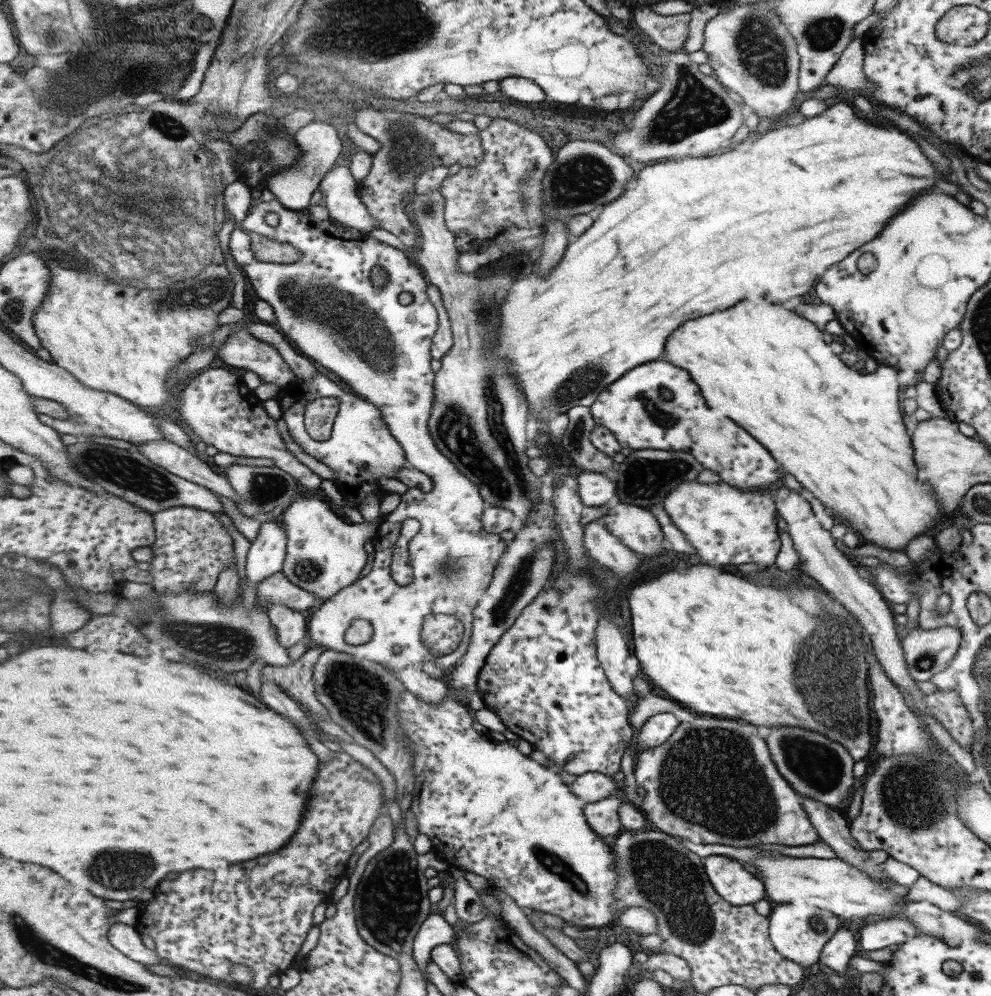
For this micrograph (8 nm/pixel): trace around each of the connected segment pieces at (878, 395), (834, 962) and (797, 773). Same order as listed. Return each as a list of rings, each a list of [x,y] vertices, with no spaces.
[[[743,300],[743,304],[735,304],[735,308],[727,308],[727,312],[715,312],[711,316],[701,316],[699,320],[689,320],[687,324],[679,327],[669,338],[669,346],[663,358],[673,361],[679,368],[687,369],[699,380],[699,386],[703,388],[703,394],[707,396],[707,404],[711,408],[717,408],[723,416],[729,420],[735,420],[735,424],[743,424],[750,436],[759,440],[763,446],[767,446],[767,452],[774,457],[781,470],[789,472],[805,490],[809,490],[823,507],[829,516],[839,516],[838,522],[842,521],[853,530],[859,539],[865,540],[863,544],[875,544],[887,550],[903,550],[905,544],[923,534],[925,530],[931,530],[941,515],[937,508],[937,498],[933,496],[933,490],[917,480],[917,468],[913,466],[914,456],[911,448],[911,438],[905,434],[905,426],[901,421],[898,404],[902,399],[901,391],[898,389],[898,372],[891,366],[877,366],[873,373],[860,374],[852,367],[847,367],[837,355],[837,348],[823,341],[823,332],[806,318],[797,316],[795,312],[787,310],[783,304],[771,304],[771,302],[755,302],[755,300]]]
[[[842,923],[823,945],[818,961],[837,974],[845,974],[853,952],[855,952],[855,940],[853,940],[851,932],[847,928],[843,928]]]
[[[769,727],[769,734],[764,740],[767,740],[766,744],[771,744],[770,756],[775,756],[777,772],[798,795],[813,798],[831,808],[838,807],[843,801],[848,803],[852,789],[855,787],[853,784],[855,776],[851,773],[854,761],[844,746],[829,740],[826,736],[815,734],[812,730],[799,727]]]

